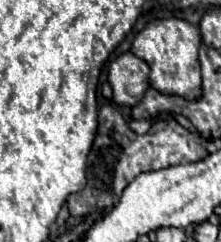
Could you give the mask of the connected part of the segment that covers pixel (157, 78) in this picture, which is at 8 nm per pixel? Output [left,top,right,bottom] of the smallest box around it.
[132,18,202,100]

